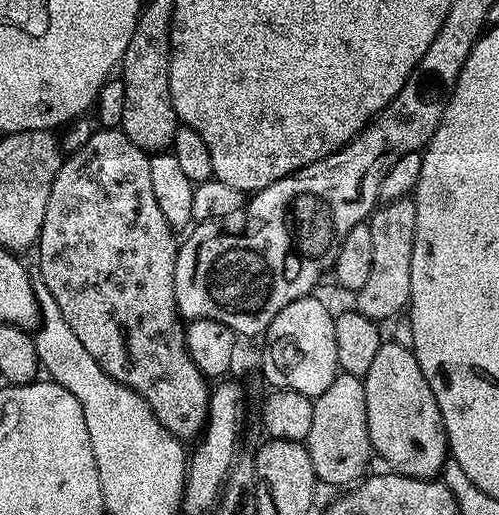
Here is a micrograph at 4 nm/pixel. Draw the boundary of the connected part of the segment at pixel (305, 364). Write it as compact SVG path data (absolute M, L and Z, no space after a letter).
M313 294L302 296L296 302L284 306L276 318L266 328L264 333L264 355L262 357L261 375L266 375L266 380L275 389L287 388L293 392L299 392L308 397L316 397L324 394L328 386L332 386L334 379L340 374L338 359L336 358L336 330L334 329L334 317L330 316L323 306L316 300Z

